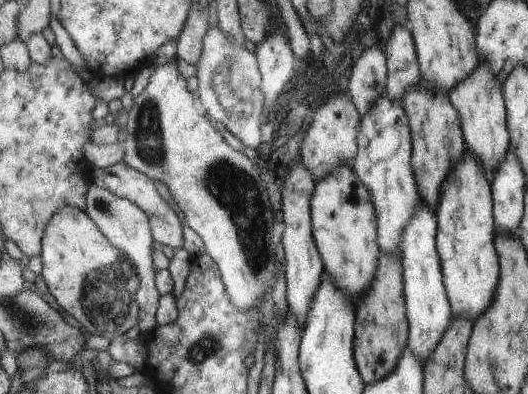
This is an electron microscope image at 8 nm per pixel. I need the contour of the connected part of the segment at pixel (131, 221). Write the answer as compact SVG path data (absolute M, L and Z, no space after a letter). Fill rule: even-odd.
M97 184L88 186L87 205L84 208L89 218L95 222L97 228L107 237L109 244L123 252L135 267L138 276L136 301L139 305L138 325L141 334L148 337L156 324L156 310L161 298L155 288L155 270L152 261L153 240L148 216L134 202L125 197L118 197L115 193L101 188Z

